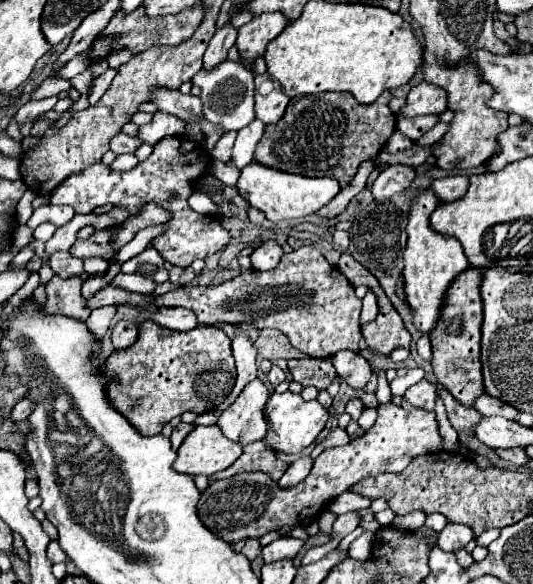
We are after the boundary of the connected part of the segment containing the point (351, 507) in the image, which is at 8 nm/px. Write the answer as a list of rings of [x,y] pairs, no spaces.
[[[346,491],[331,502],[329,505],[329,511],[340,515],[350,511],[368,509],[371,503],[372,501],[370,498],[351,491]]]

